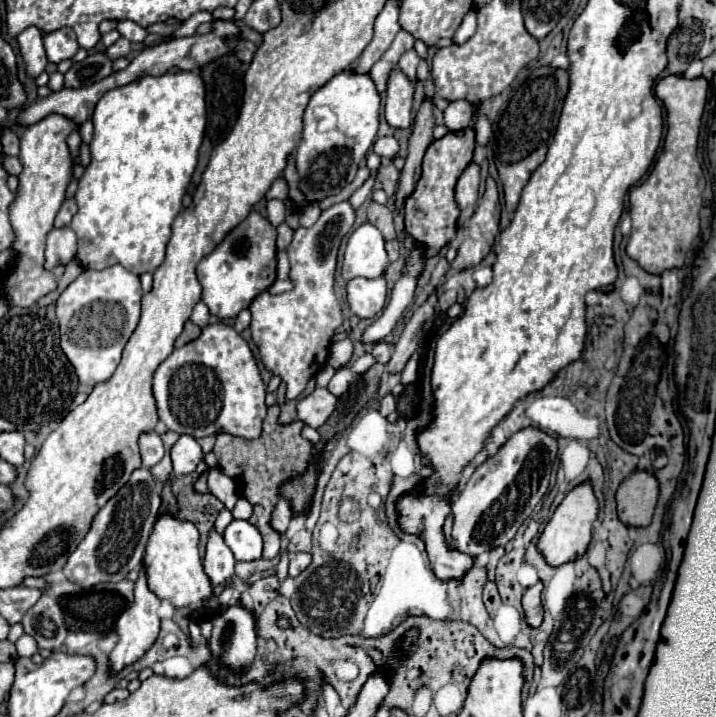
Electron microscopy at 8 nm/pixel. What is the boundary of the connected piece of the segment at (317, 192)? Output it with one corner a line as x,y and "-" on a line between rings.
346,68
334,74
330,82
326,82
322,88
318,88
312,94
304,112
302,142
296,148
296,168
300,174
300,190
306,194
310,202
318,202
326,196
334,196
346,184
352,182
360,160
368,154
370,146
374,144
378,126
380,126
380,92
376,90
376,84
370,74
358,74
354,68

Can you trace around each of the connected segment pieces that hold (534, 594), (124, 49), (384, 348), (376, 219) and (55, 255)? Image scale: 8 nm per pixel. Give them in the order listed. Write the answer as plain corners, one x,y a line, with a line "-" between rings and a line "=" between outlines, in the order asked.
538,582
534,586
530,586
524,596
522,596
522,606
524,606
524,614
526,614
526,622
530,626
540,626
542,618
544,618
544,608
542,608
542,588
544,584
=
120,38
118,42
114,42
110,48
106,48
106,54
116,60
116,58
122,58
122,56
128,56
130,54
130,42
126,38
=
378,342
378,344
374,346
372,354
374,354
374,358
376,358
378,362
386,364
386,362
390,360
390,354
392,354
392,350
390,350
390,344
386,344
386,342
=
372,202
368,206
368,222
374,224
382,232
382,236
386,240
394,240
396,238
396,228
394,228
394,222
392,222
392,212
386,206
380,206
380,204
=
54,228
46,240
46,270
66,266
76,256
76,234
70,228

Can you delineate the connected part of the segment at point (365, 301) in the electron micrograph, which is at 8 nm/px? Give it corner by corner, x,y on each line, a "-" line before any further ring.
358,277
346,284
347,300
353,314
360,319
370,319
386,304
386,280
368,280

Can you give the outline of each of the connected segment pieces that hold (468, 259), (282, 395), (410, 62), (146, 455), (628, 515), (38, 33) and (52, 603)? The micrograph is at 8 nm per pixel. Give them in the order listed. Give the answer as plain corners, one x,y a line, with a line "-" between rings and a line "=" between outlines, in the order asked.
492,176
486,178
486,192
474,216
462,226
462,244
458,256
450,264
450,272
460,272
472,266
478,266
482,258
492,250
494,238
500,232
498,228
498,188
=
280,384
280,388
278,388
278,404
280,404
280,408
282,408
282,412
280,412
280,418
278,418
278,422
280,424
290,424
290,422
294,422
296,420
296,404
298,404
298,398
296,400
288,400
286,398
286,384
=
408,50
408,52
400,58
398,68
406,74
406,78
410,78
410,80
414,82
414,80
416,80
416,66
418,66
418,62
420,62
418,54
416,54
414,50
=
156,432
140,436
140,456
142,456
142,464
146,468
152,468
162,460
164,446
162,446
162,440
=
636,470
618,488
618,516
626,526
648,526
658,500
658,480
646,470
=
28,26
24,32
18,34
18,44
20,44
20,52
22,52
24,62
26,62
26,72
34,78
40,72
44,72
44,68
48,64
42,40
44,40
42,30
36,26
=
44,594
22,618
24,632
34,636
38,648
46,650
60,650
68,636
62,610
58,600
50,594

